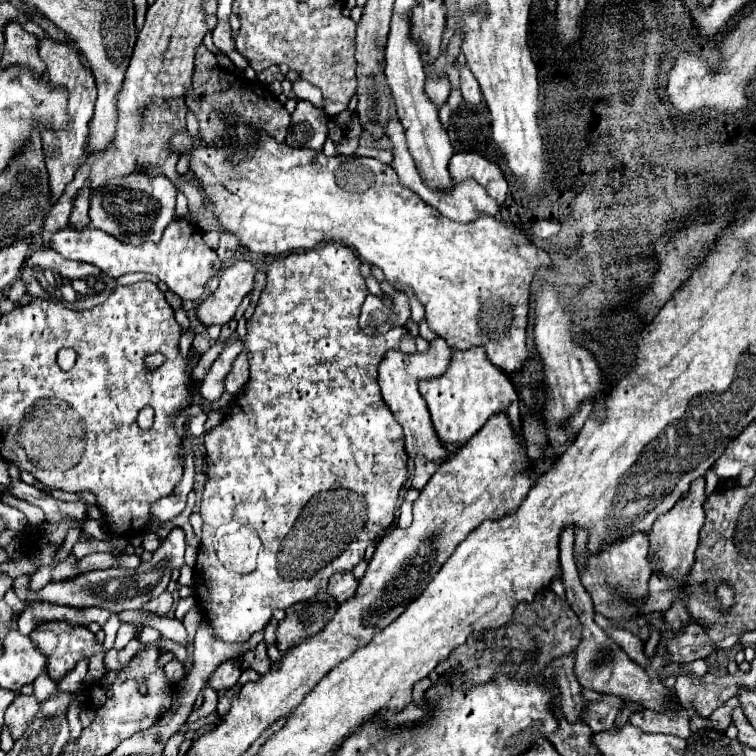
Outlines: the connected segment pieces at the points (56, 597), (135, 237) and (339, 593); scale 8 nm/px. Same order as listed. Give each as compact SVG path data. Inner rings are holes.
M174 528L168 538L160 544L160 548L154 552L152 560L142 562L140 568L136 570L126 570L126 568L106 568L106 570L92 570L86 574L80 574L78 578L66 580L66 582L50 582L46 584L40 592L32 592L30 590L30 600L46 600L46 602L54 602L60 606L100 606L106 608L112 618L110 622L106 622L104 632L106 632L106 640L104 640L104 652L108 652L114 644L116 638L116 628L118 628L118 614L124 610L134 610L134 608L142 608L144 602L148 602L150 598L160 596L168 582L170 582L170 574L174 568L182 568L184 566L184 548L186 548L186 536L182 528Z
M128 174L116 180L108 180L108 184L92 192L90 224L130 244L142 244L148 240L158 244L166 226L176 218L176 194L176 186L164 176L150 178L146 174Z
M336 572L332 578L330 578L330 584L328 584L328 592L336 598L336 602L346 602L348 598L352 598L356 594L356 588L358 588L358 580L354 578L352 572Z

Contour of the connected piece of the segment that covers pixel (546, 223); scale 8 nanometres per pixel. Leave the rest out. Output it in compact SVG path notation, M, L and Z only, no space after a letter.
M540 220L532 228L532 236L536 236L536 238L550 238L558 232L560 232L560 224L554 220Z

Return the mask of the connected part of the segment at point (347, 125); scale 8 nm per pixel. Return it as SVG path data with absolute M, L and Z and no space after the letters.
M344 110L338 116L330 118L330 132L328 138L334 142L338 154L354 154L358 148L358 138L362 134L360 122L356 112Z

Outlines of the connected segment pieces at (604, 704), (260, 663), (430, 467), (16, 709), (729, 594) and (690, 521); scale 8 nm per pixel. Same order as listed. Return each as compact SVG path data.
M602 696L596 702L588 702L588 708L582 712L582 718L592 728L592 732L604 732L614 726L614 720L622 706L624 700L620 700L620 696Z
M258 642L252 650L246 652L242 668L244 670L256 670L262 676L264 676L264 672L268 672L270 658L268 658L268 652L266 652L266 642Z
M418 456L416 458L416 472L414 472L414 478L412 478L412 488L416 488L416 490L424 488L424 484L428 484L428 480L438 470L438 466L440 464L424 460L424 456Z
M24 694L16 696L14 702L10 704L10 708L6 710L6 724L10 726L14 740L18 740L24 734L24 730L30 724L30 718L38 710L38 704L40 702L36 700L36 696L24 696Z
M725 582L718 585L718 588L716 589L716 596L724 612L726 612L726 610L734 604L734 594L732 589Z
M696 478L690 486L690 492L684 496L684 500L678 500L678 504L670 512L658 516L658 520L654 522L654 528L648 534L648 538L650 538L652 568L656 574L666 574L668 578L674 578L674 580L682 580L688 576L690 566L694 564L694 550L698 546L698 534L700 534L700 528L704 526L704 508L702 508L706 500L704 486L706 486L706 480Z

